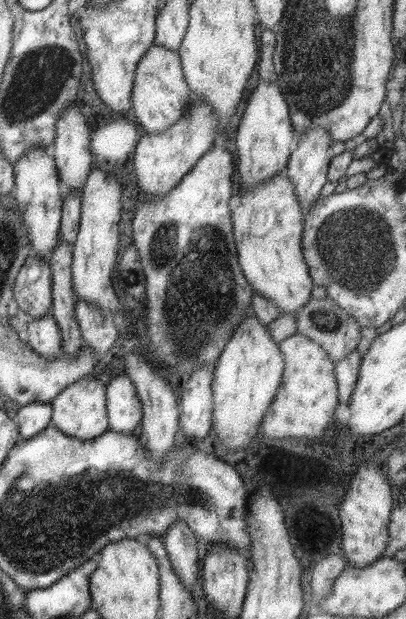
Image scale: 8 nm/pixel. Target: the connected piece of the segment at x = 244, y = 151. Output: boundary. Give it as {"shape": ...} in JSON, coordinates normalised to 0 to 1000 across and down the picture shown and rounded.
{"shape":[[[638,126],[633,141],[613,153],[603,176],[581,216],[589,252],[584,271],[594,279],[596,309],[677,281],[697,279],[732,228],[732,215],[714,191],[712,168],[680,131],[660,132]]]}

